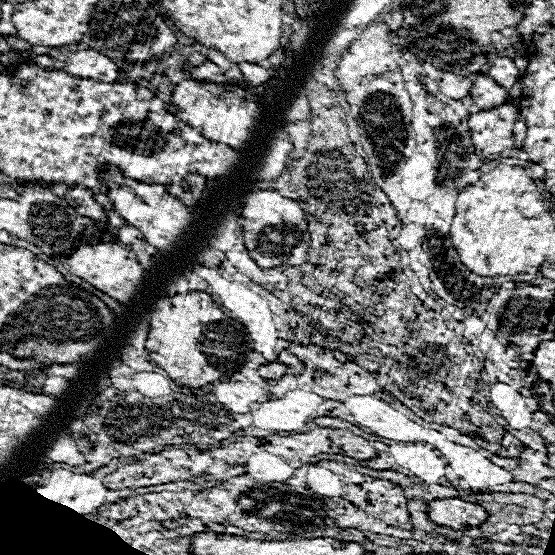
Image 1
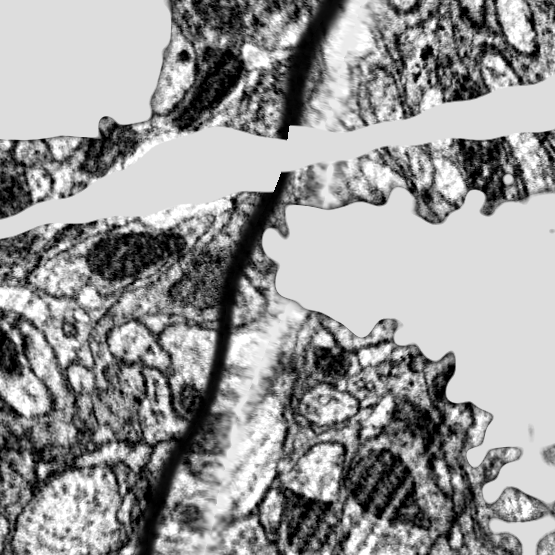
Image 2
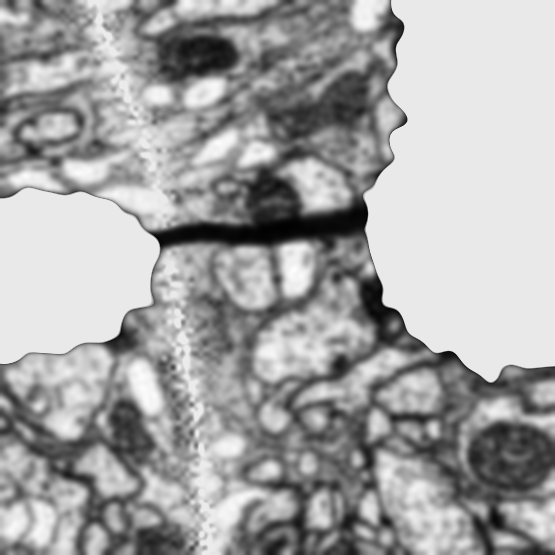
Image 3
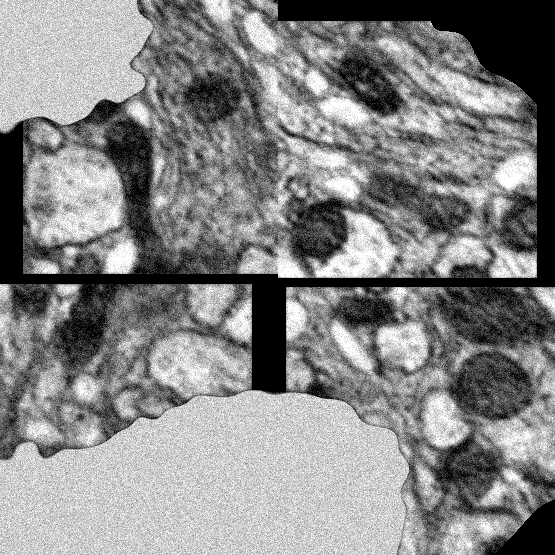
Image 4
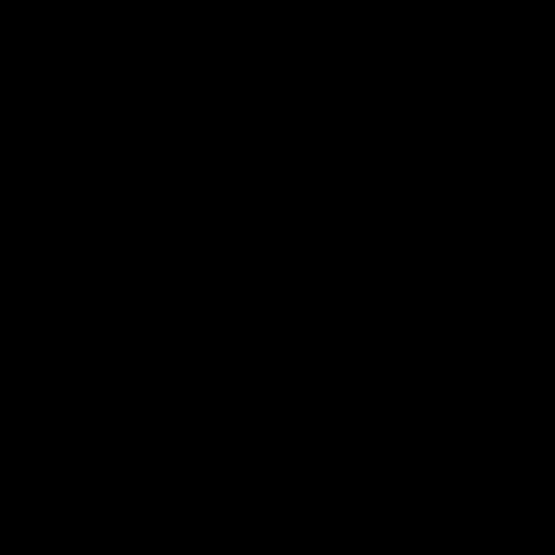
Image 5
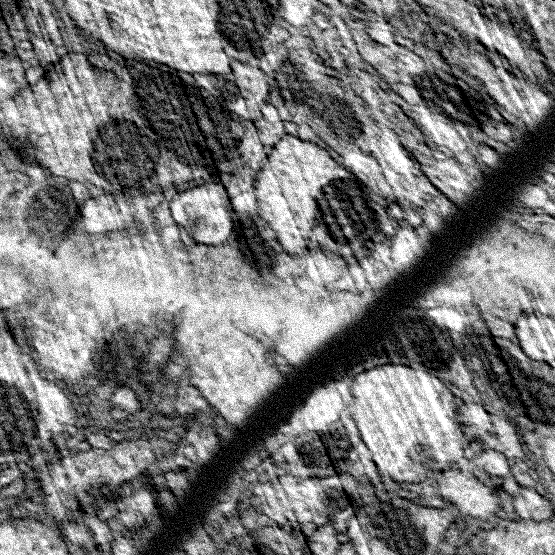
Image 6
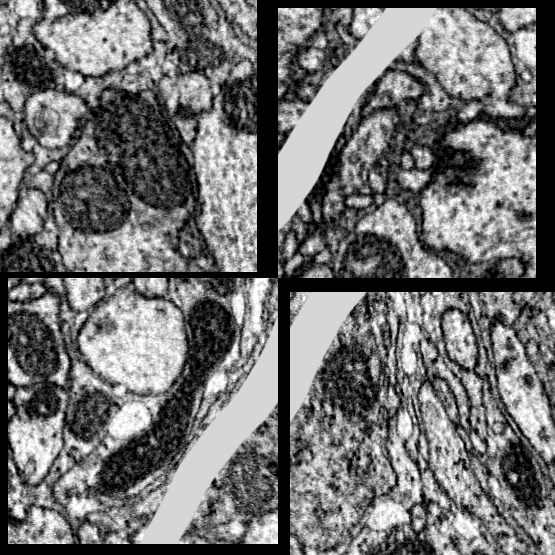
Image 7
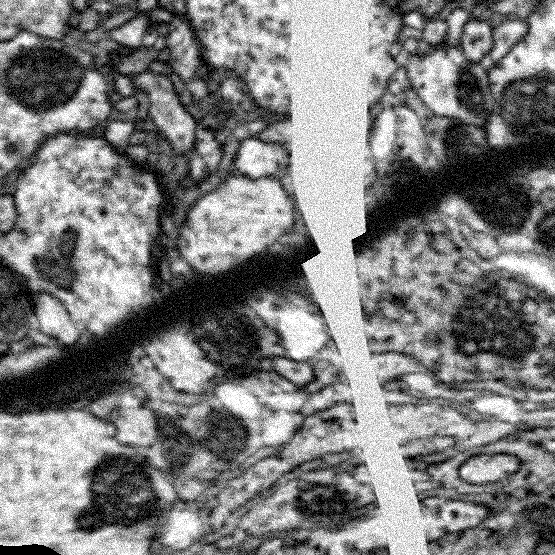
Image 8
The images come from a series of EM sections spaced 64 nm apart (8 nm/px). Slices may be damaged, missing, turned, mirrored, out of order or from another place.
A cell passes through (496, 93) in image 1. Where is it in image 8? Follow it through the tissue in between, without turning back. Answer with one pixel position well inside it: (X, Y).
(475, 39)

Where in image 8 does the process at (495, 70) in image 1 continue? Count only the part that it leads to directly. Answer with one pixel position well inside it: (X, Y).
(505, 36)

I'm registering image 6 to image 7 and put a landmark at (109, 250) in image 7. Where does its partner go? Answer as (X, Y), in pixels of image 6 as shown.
(78, 132)

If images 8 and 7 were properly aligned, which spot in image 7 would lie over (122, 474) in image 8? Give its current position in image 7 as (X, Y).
(237, 104)

